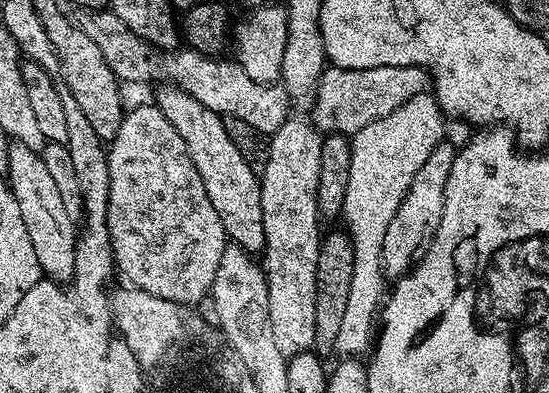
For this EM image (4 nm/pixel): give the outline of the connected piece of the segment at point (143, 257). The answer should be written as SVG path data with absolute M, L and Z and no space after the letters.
M156 104L137 106L126 113L119 124L119 132L108 143L109 199L107 200L107 228L109 246L119 274L140 290L151 292L168 302L186 304L201 302L210 297L215 272L219 272L219 260L227 245L225 229L219 220L219 212L211 208L207 200L207 188L191 164L191 156L185 150L183 140L175 128L163 116Z

